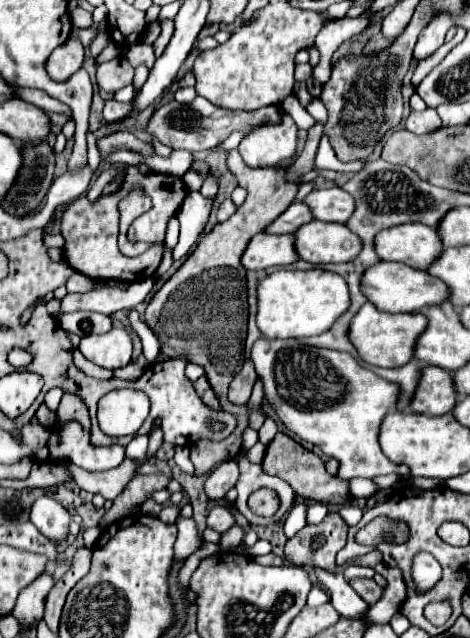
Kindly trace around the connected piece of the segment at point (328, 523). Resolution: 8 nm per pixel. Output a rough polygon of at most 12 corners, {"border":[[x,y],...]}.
{"border":[[338,512],[304,526],[284,556],[304,568],[336,566],[348,524]]}

